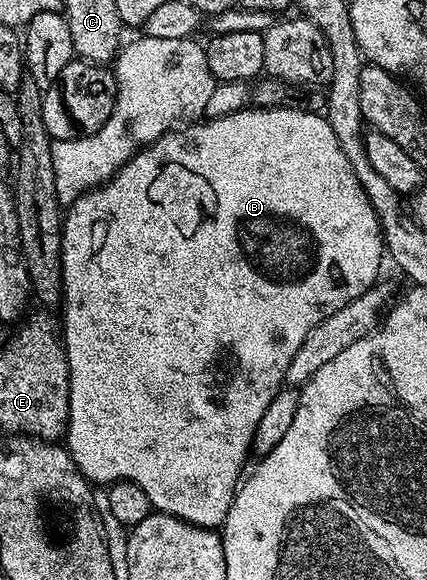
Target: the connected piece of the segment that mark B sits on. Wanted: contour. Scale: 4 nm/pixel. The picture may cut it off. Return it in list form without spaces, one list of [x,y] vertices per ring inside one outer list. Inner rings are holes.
[[[253,107],[251,110],[235,112],[229,116],[214,116],[205,119],[205,124],[192,122],[181,127],[175,132],[168,133],[160,140],[155,140],[147,148],[140,149],[136,155],[131,156],[126,163],[114,173],[107,184],[100,185],[90,192],[85,192],[71,207],[67,209],[62,220],[62,235],[60,238],[60,253],[62,254],[62,266],[64,267],[64,295],[62,297],[62,309],[64,308],[64,336],[62,335],[62,348],[68,361],[68,385],[70,386],[70,414],[68,415],[68,430],[66,433],[66,447],[72,456],[72,461],[78,466],[84,479],[93,485],[107,486],[118,480],[129,480],[142,490],[146,490],[146,498],[157,512],[165,512],[185,520],[191,524],[197,524],[200,528],[219,529],[224,523],[226,514],[232,505],[232,498],[236,495],[238,485],[241,483],[240,471],[244,463],[250,460],[252,451],[252,439],[254,430],[258,430],[258,422],[262,414],[266,414],[266,406],[276,397],[278,389],[285,383],[287,367],[291,359],[297,354],[306,336],[328,315],[341,310],[347,303],[353,302],[371,286],[377,283],[376,275],[380,272],[380,259],[385,259],[386,249],[380,226],[380,220],[372,209],[370,198],[365,194],[364,187],[358,182],[330,122],[319,112],[299,112],[298,110],[286,110],[285,108],[261,108]]]

